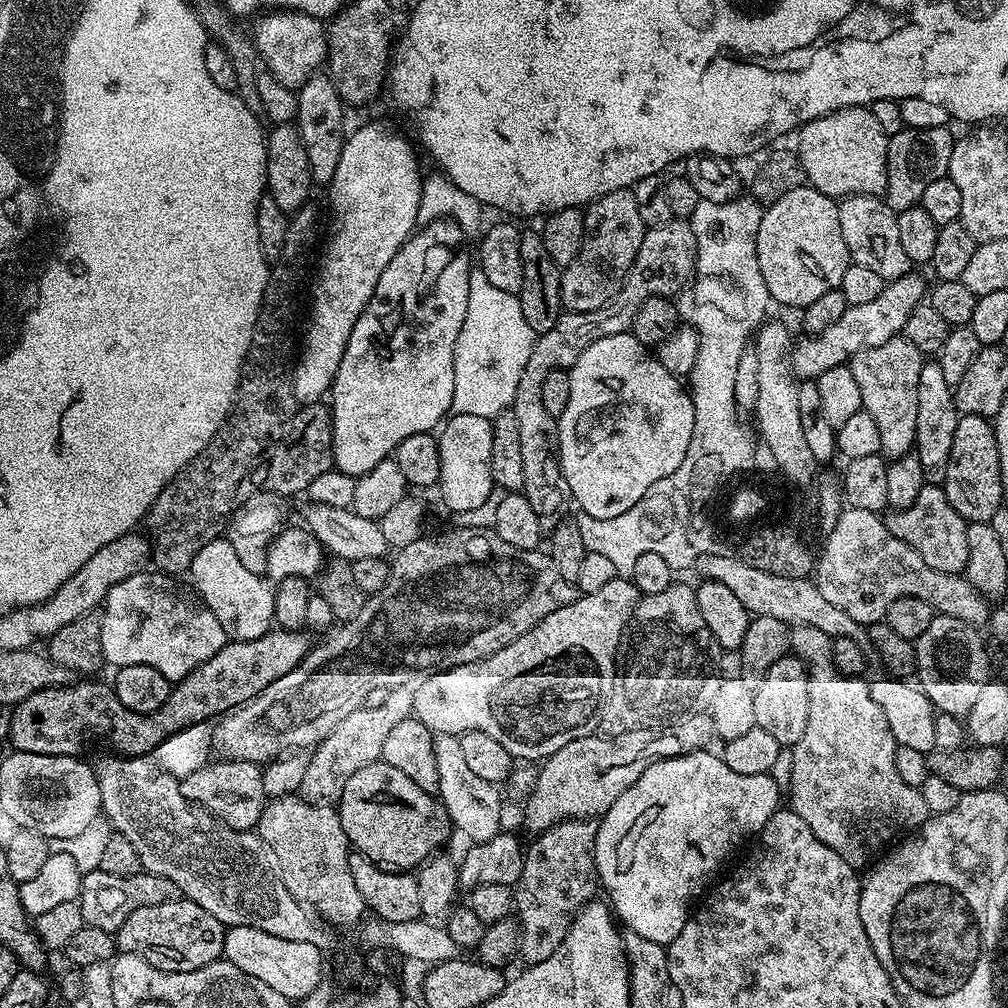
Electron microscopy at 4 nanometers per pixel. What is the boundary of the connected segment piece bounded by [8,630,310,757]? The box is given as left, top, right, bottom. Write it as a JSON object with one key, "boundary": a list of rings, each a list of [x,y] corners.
{"boundary":[[[273,630],[262,634],[262,638],[254,638],[253,640],[233,640],[222,646],[222,650],[218,650],[218,654],[214,654],[214,658],[206,658],[206,662],[202,662],[202,666],[198,666],[190,674],[186,674],[186,678],[175,681],[172,693],[166,698],[166,702],[160,707],[157,712],[135,712],[130,710],[126,706],[122,706],[122,702],[116,696],[115,687],[109,686],[108,688],[104,684],[95,684],[95,679],[84,678],[79,682],[73,682],[67,686],[53,686],[50,688],[43,688],[38,690],[38,694],[30,694],[30,698],[26,698],[21,704],[15,705],[11,709],[12,717],[8,720],[8,736],[12,739],[11,747],[18,752],[25,752],[26,754],[46,754],[47,756],[74,756],[79,757],[80,743],[83,742],[84,736],[97,736],[100,740],[105,740],[109,744],[113,753],[122,756],[148,756],[149,754],[155,753],[156,748],[166,738],[173,736],[175,732],[181,732],[183,728],[189,728],[192,724],[202,724],[211,721],[211,716],[215,718],[223,717],[225,714],[237,709],[241,704],[247,704],[248,701],[253,700],[259,692],[266,690],[266,686],[270,686],[270,682],[278,682],[278,678],[282,678],[286,674],[290,674],[290,670],[294,670],[301,662],[304,661],[304,657],[308,655],[310,651],[310,643],[304,637],[303,631],[298,632],[285,632],[283,630]]]}

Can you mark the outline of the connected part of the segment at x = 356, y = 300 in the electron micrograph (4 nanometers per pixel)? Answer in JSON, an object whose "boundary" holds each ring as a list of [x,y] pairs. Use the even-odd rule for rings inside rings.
{"boundary":[[[364,124],[347,133],[342,158],[338,158],[338,170],[334,170],[332,183],[326,188],[332,199],[332,233],[328,236],[328,245],[323,245],[318,260],[320,273],[317,271],[314,276],[316,289],[312,292],[312,317],[308,320],[304,345],[299,345],[295,357],[293,378],[297,405],[319,404],[331,393],[338,366],[342,366],[342,354],[346,354],[346,342],[350,342],[350,330],[354,330],[354,322],[362,318],[362,310],[366,310],[366,302],[370,302],[374,286],[378,286],[378,278],[382,278],[382,270],[390,266],[390,258],[398,254],[417,227],[418,202],[424,181],[420,160],[416,157],[417,149],[409,140],[403,140],[384,124]]]}

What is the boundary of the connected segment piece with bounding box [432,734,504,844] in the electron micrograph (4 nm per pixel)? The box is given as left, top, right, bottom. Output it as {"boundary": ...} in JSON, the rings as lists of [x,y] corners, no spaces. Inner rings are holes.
{"boundary":[[[437,735],[432,749],[438,762],[438,799],[448,811],[451,827],[455,831],[457,828],[472,844],[490,842],[490,838],[494,838],[502,830],[500,819],[504,812],[500,809],[501,789],[486,782],[486,778],[478,778],[478,774],[471,772],[470,765],[464,761],[459,736]]]}

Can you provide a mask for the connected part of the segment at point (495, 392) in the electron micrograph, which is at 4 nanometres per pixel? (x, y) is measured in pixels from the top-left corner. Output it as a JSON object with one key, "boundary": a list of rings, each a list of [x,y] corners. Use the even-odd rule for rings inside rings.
{"boundary":[[[478,267],[470,274],[470,298],[466,302],[466,322],[458,330],[458,342],[454,346],[454,398],[452,412],[458,415],[472,414],[492,420],[498,414],[509,411],[514,402],[514,390],[518,390],[518,378],[530,362],[532,348],[536,345],[537,333],[530,330],[530,322],[522,314],[517,293],[498,290],[490,278]]]}

